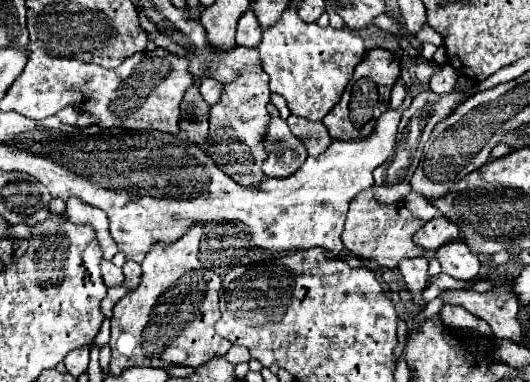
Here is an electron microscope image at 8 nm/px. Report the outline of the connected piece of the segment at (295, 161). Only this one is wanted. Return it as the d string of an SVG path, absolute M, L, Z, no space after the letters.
M274 104L268 106L270 112L270 126L268 126L268 134L264 140L266 152L268 152L268 160L266 164L262 164L266 176L270 178L284 178L284 176L292 176L308 158L304 144L290 132L286 120L280 118L278 108Z

